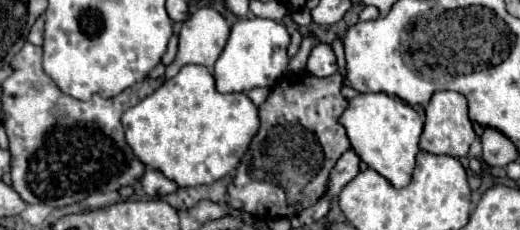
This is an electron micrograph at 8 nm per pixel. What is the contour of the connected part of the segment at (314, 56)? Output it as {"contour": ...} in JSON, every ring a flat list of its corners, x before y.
{"contour":[[317,44,307,60,307,72,315,74,319,78,331,76,337,72,337,58,329,44]]}

